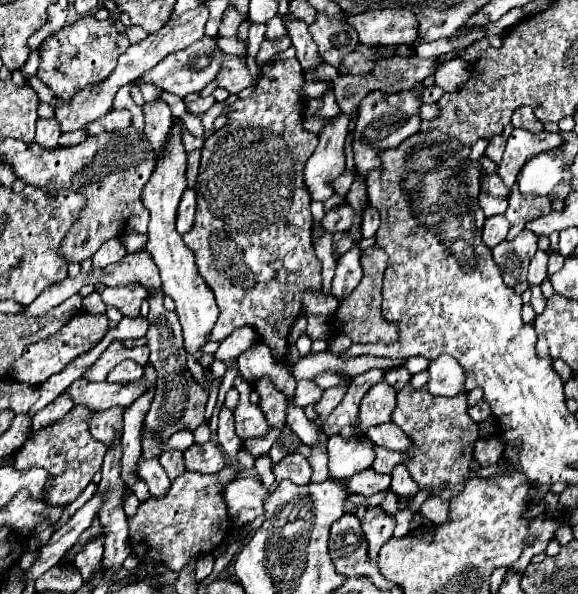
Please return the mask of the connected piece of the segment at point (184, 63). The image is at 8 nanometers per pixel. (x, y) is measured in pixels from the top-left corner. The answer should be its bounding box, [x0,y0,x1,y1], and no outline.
[138,36,222,98]

